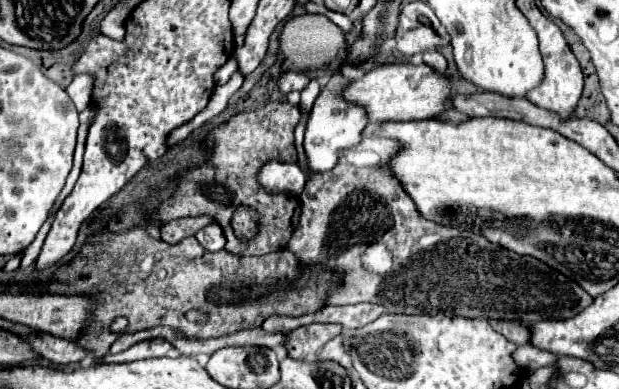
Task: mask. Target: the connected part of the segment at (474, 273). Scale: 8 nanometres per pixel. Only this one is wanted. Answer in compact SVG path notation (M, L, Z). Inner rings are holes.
M363 138L359 146L341 154L339 164L325 174L311 174L305 190L301 192L303 212L299 224L287 244L287 250L297 256L301 266L323 264L327 270L343 270L345 280L341 286L327 290L325 304L383 304L385 312L411 314L419 312L451 312L463 318L489 318L489 320L563 320L585 310L593 298L571 278L549 268L531 256L519 256L497 244L487 242L483 236L459 232L451 226L441 226L425 220L415 210L413 200L403 192L397 180L387 176L387 162L395 154L395 142L385 138ZM383 244L385 250L377 248Z

